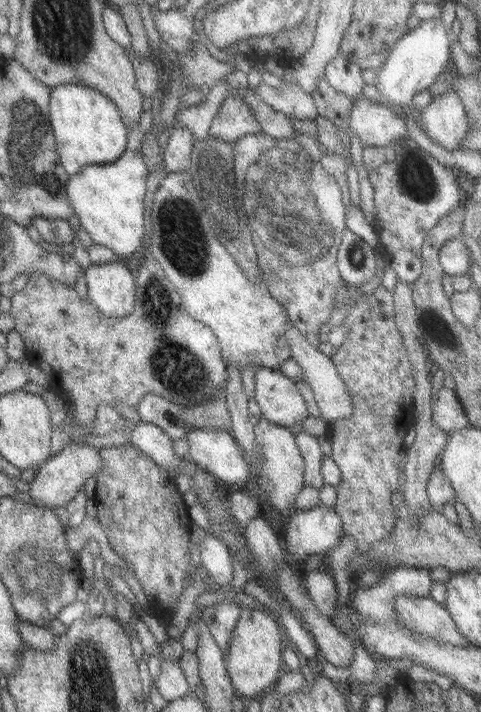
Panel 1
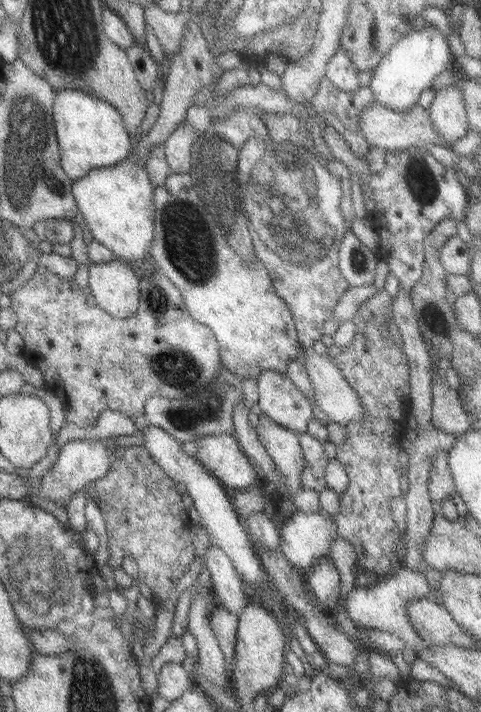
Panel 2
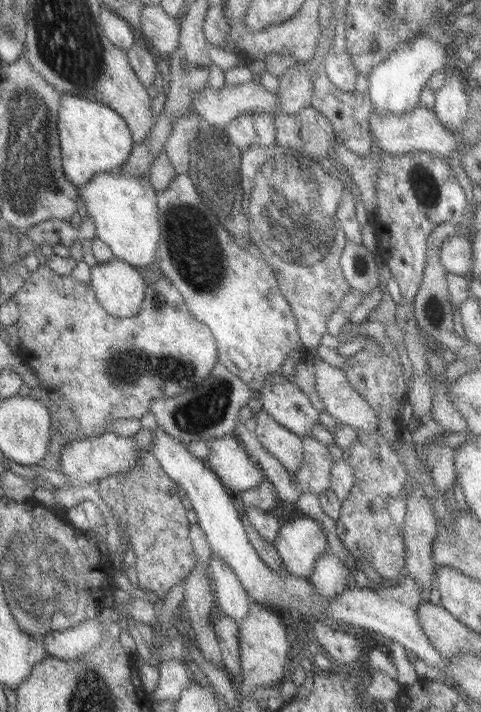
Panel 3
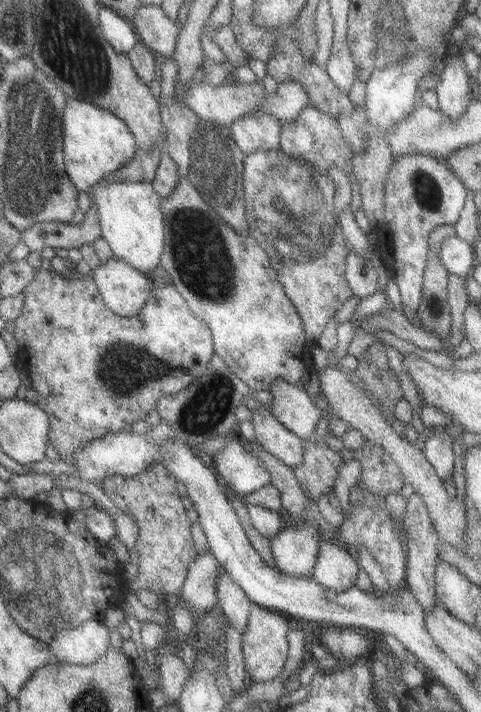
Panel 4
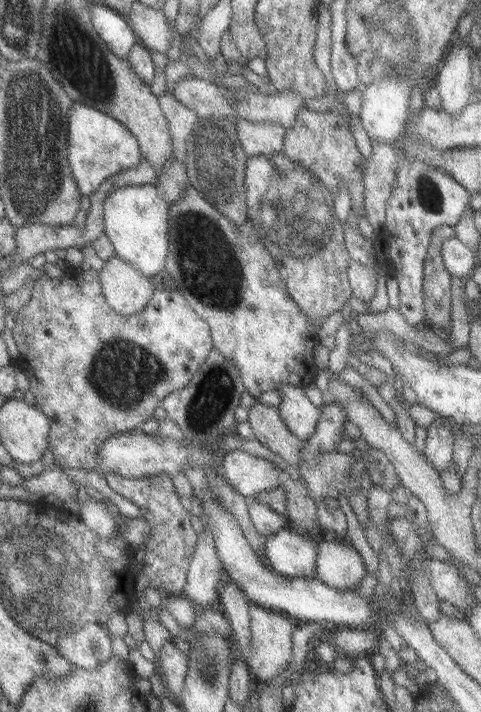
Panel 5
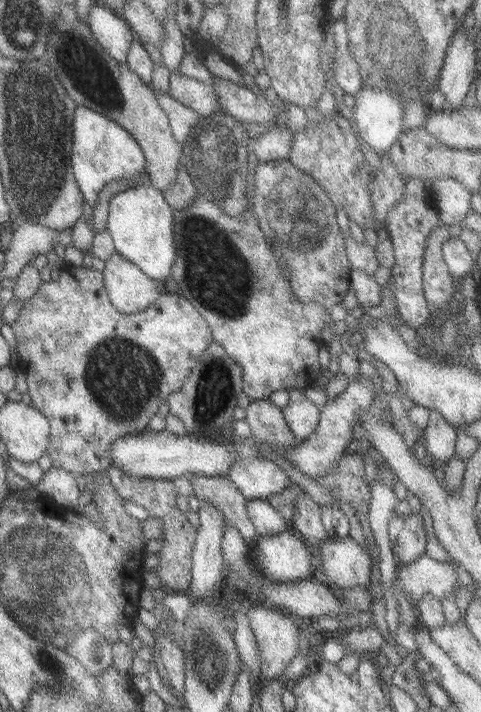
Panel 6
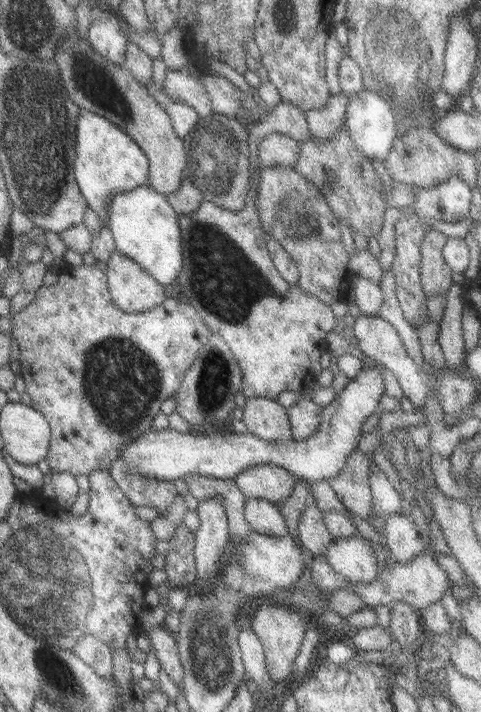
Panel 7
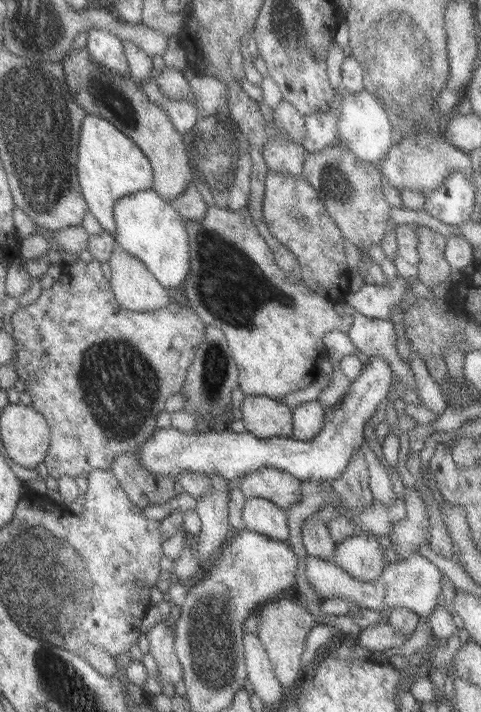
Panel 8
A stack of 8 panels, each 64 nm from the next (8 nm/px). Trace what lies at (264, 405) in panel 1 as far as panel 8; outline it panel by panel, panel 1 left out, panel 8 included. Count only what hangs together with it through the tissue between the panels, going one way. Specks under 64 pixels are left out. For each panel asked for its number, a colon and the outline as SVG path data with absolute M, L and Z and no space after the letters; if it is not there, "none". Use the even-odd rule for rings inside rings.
2: M275 372L259 374L255 410L295 434L305 434L307 424L315 420L303 392L299 392L285 374Z
3: M277 374L269 376L259 394L261 412L279 426L285 426L291 434L297 434L301 440L311 436L311 426L319 424L319 412L291 380Z
4: M275 380L269 386L269 394L273 400L263 408L273 414L273 418L285 426L291 434L309 442L317 430L317 422L321 420L321 410L309 400L309 394L303 388L289 386L283 380Z
5: M279 386L277 394L281 398L281 404L277 408L281 422L293 432L293 436L305 442L315 432L321 410L307 400L303 390L297 390L293 386Z
6: M285 390L287 394L287 406L281 410L285 424L293 432L297 442L303 442L317 426L319 422L319 408L313 406L303 392L297 390Z
7: M293 394L293 398L295 402L287 406L287 420L291 426L291 440L301 442L317 432L321 408L313 404L311 398L305 398L301 394Z
8: M307 402L299 404L291 410L291 422L293 422L293 434L291 440L313 440L319 430L323 428L323 410L325 406L319 402Z

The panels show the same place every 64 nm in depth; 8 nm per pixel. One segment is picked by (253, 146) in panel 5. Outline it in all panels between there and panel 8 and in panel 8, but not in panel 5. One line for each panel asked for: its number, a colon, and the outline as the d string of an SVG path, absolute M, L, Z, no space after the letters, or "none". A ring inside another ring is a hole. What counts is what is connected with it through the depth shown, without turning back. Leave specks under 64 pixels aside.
6: M269 128L257 140L247 140L245 148L249 154L255 154L259 162L279 162L289 160L291 140L293 134L289 134L285 128Z
7: M269 134L257 144L257 152L259 152L259 164L263 168L265 166L287 166L295 170L295 162L299 158L297 156L299 144L289 136Z
8: M273 138L269 144L265 144L261 148L261 156L263 156L263 160L271 172L291 174L291 176L303 180L301 172L303 172L305 152L301 150L301 144Z

